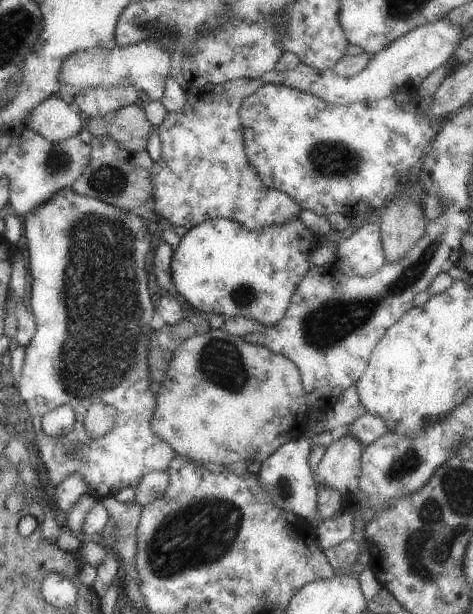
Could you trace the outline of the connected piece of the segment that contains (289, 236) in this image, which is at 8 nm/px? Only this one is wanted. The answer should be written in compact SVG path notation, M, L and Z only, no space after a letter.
M298 217L282 224L269 224L258 230L245 229L233 220L211 218L194 225L179 238L171 252L168 267L170 284L174 294L193 312L205 316L241 316L269 327L283 317L296 285L311 267L307 260L309 254L318 247L317 237L307 231Z

